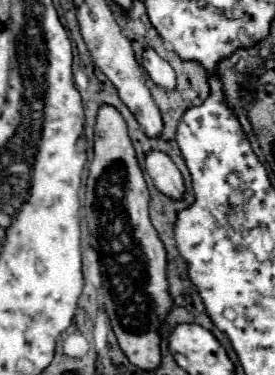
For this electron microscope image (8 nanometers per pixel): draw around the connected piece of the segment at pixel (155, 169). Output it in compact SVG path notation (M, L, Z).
M148 151L144 157L144 167L148 175L154 179L156 187L174 199L180 199L184 193L184 181L178 171L178 167L172 163L172 159L166 153L160 151Z

